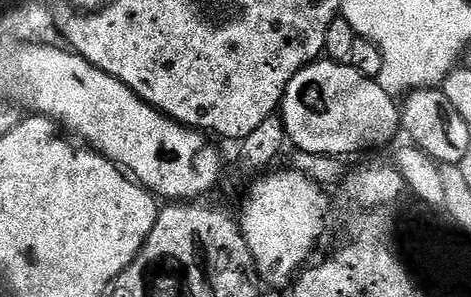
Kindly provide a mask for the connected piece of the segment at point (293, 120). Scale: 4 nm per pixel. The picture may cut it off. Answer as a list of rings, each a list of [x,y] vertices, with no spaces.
[[[319,58],[294,74],[286,86],[279,116],[290,145],[302,154],[350,157],[351,154],[387,145],[402,127],[402,113],[394,95],[381,88],[378,79],[362,76],[350,63]]]

